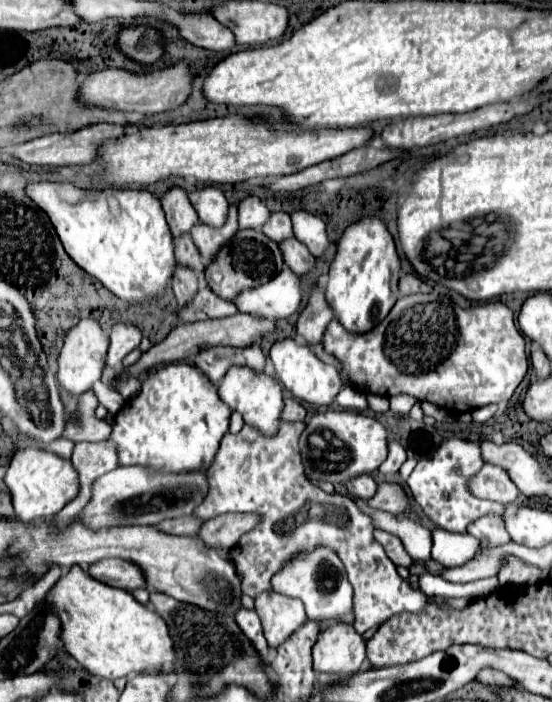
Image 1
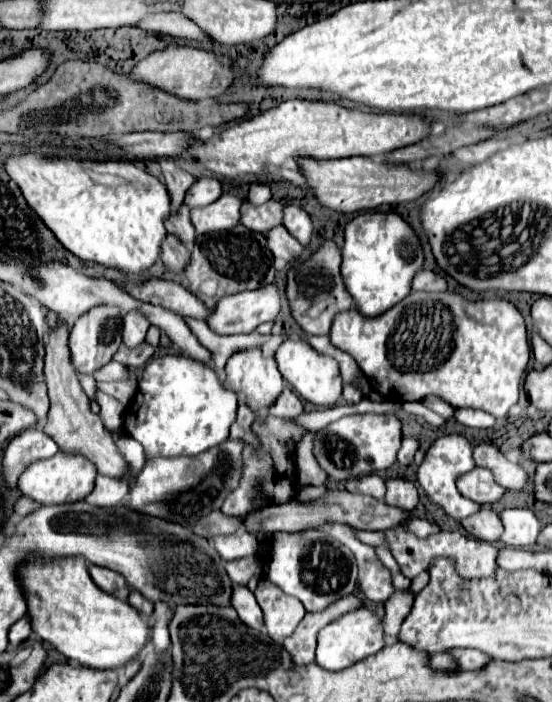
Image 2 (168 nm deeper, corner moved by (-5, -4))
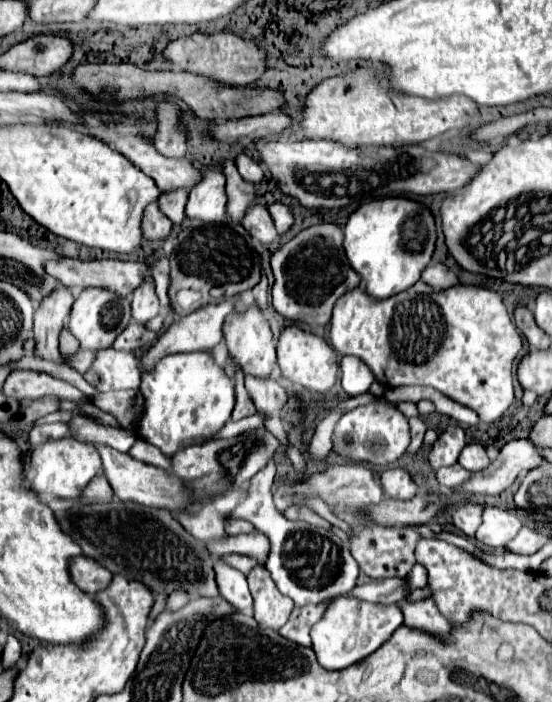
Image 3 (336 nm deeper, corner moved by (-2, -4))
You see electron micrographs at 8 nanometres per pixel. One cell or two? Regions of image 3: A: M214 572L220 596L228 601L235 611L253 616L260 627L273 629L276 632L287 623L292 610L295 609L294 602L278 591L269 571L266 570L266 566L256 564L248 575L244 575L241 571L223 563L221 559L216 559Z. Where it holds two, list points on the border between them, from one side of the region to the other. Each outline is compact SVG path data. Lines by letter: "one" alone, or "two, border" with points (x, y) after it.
A: two, border (247, 575), (246, 582), (252, 598), (253, 615)

